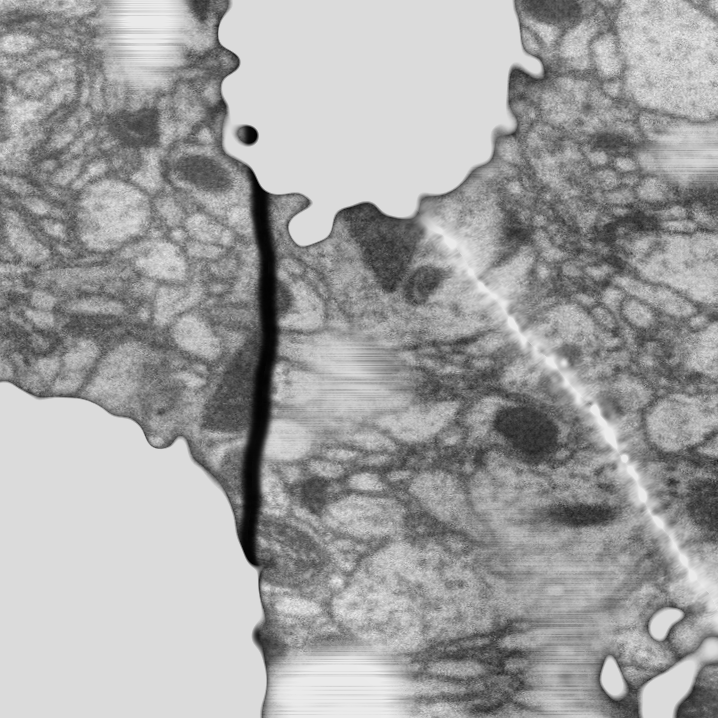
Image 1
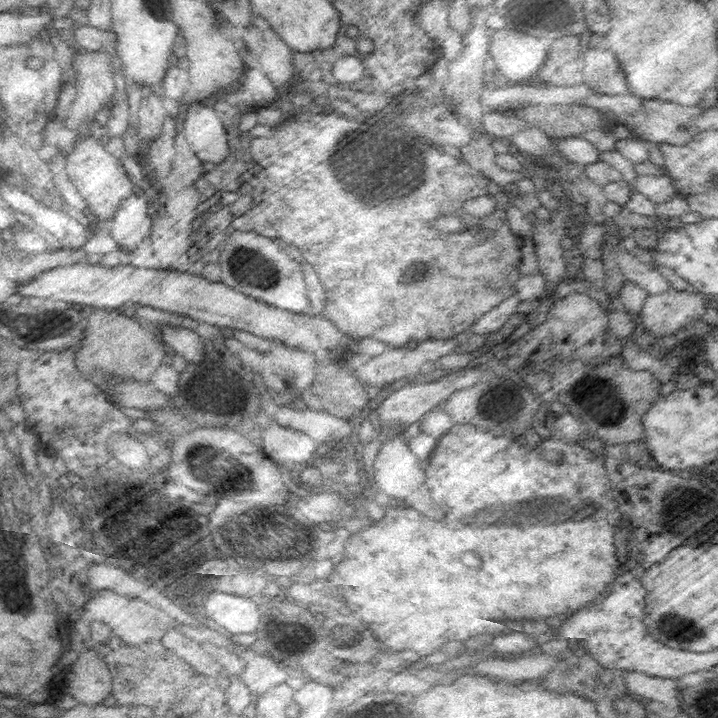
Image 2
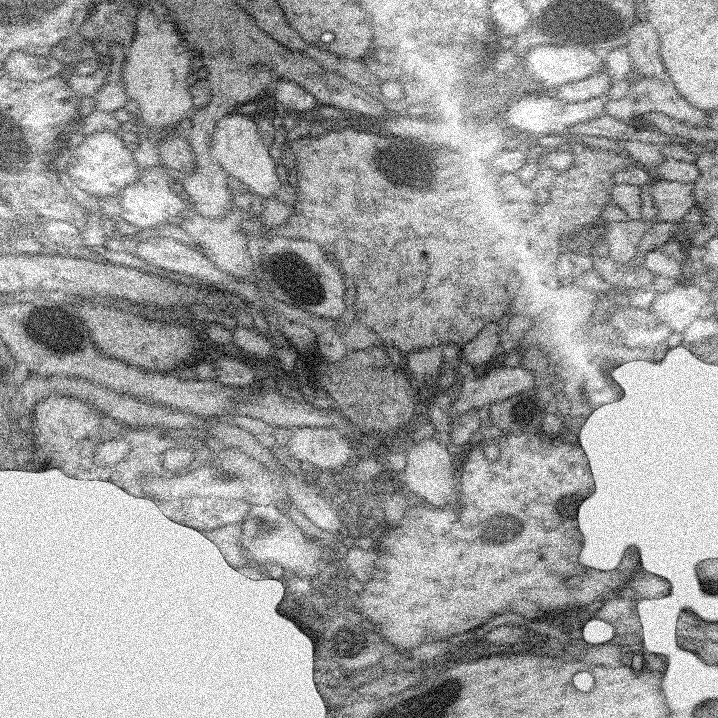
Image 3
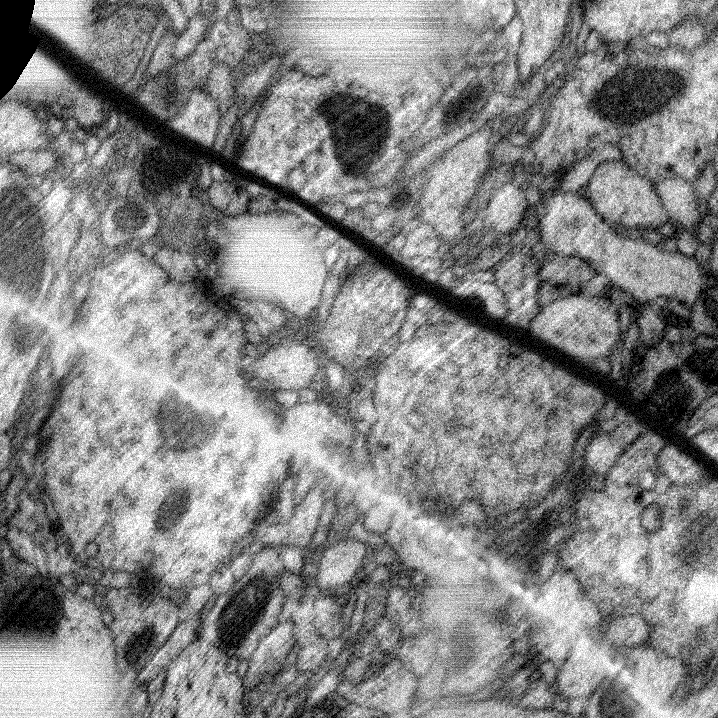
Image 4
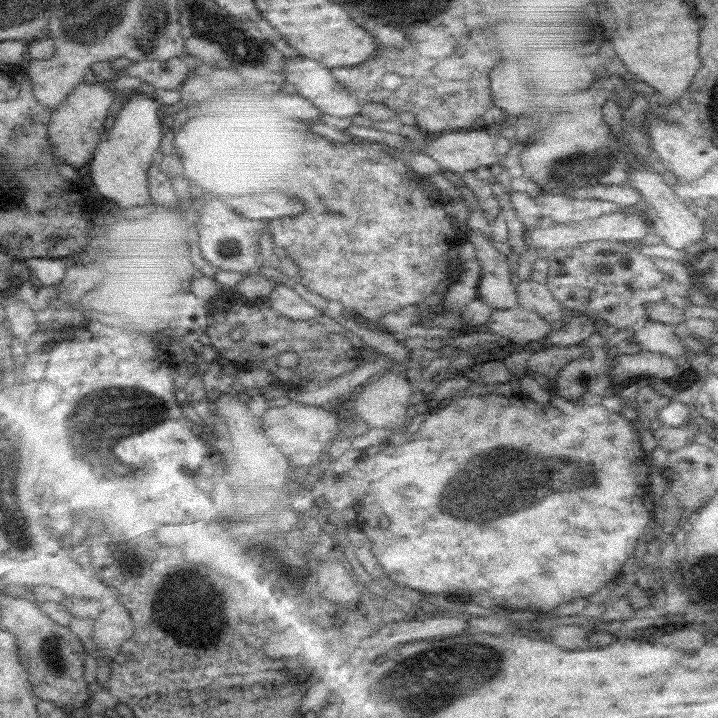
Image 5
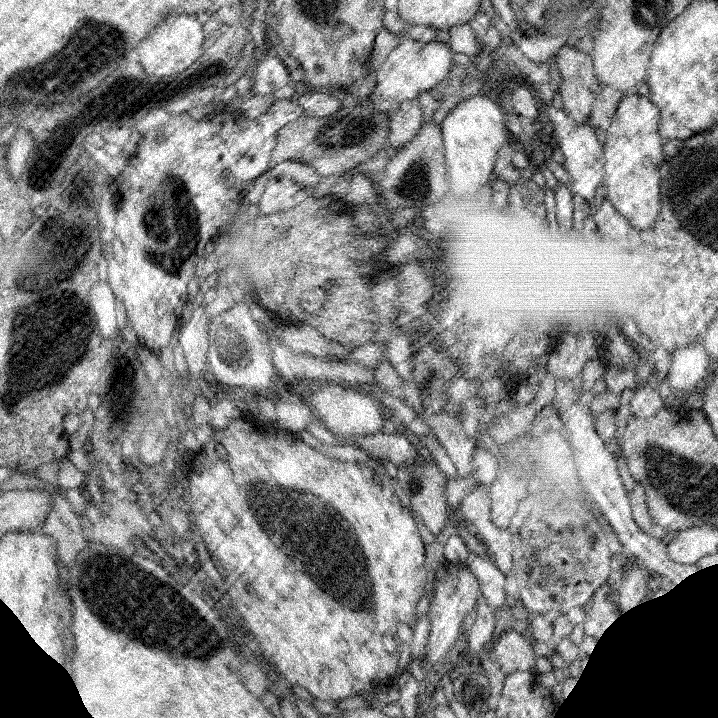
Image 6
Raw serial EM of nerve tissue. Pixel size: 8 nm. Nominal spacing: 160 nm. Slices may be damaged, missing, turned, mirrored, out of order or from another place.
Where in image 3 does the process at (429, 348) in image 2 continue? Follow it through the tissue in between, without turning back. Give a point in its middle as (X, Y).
(482, 349)

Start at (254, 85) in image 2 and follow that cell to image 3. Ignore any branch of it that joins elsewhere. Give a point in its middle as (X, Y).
(296, 99)

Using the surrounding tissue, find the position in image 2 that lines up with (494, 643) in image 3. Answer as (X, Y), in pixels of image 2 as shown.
(479, 653)

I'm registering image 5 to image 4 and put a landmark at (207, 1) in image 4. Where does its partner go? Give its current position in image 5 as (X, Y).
(85, 595)

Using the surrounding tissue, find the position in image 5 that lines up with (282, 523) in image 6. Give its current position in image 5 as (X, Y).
(457, 503)

